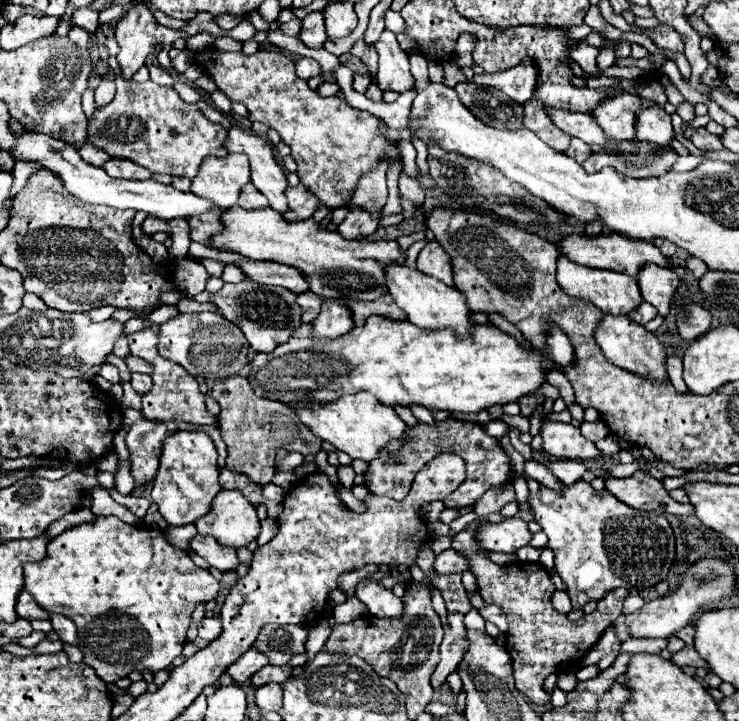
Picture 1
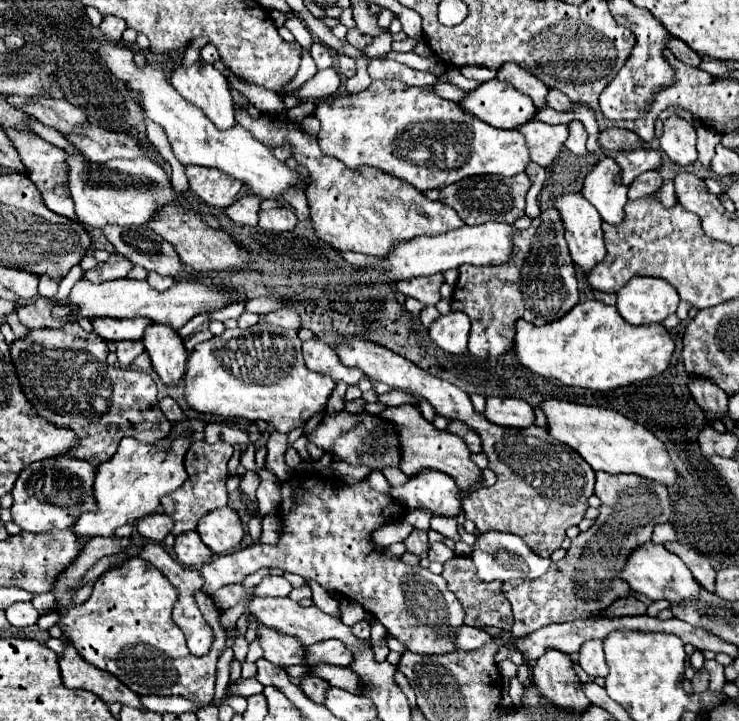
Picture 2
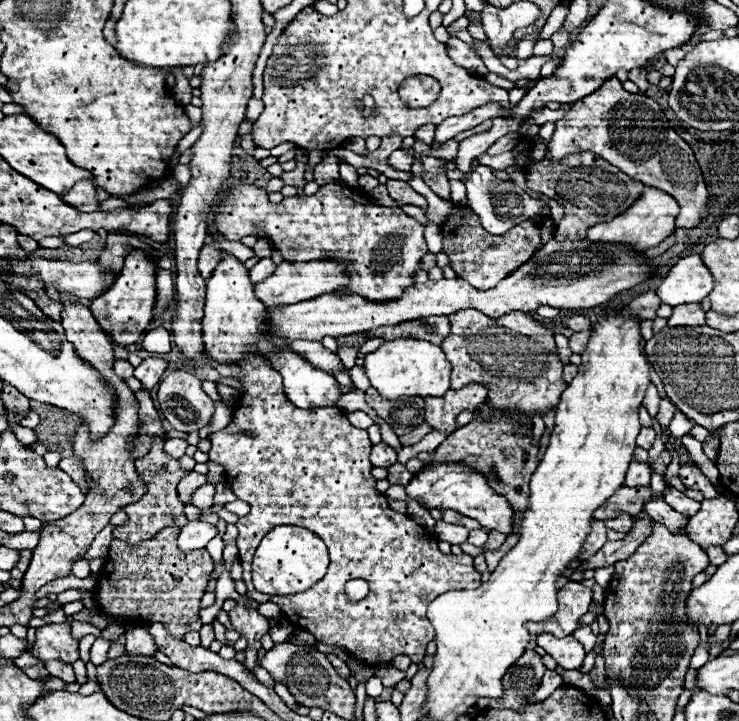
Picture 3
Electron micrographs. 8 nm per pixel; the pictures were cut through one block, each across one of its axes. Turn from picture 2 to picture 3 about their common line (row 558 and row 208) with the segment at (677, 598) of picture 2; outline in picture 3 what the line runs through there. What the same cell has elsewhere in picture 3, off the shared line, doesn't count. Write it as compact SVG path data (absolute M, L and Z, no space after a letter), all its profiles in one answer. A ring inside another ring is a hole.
M644 186L644 192L640 194L640 200L636 200L636 204L632 204L624 214L616 216L614 220L592 226L588 230L588 240L590 242L632 244L636 250L646 250L646 248L658 246L664 238L668 238L676 230L674 220L676 220L678 212L680 212L680 206L672 196L668 196L666 192L662 192L658 188Z

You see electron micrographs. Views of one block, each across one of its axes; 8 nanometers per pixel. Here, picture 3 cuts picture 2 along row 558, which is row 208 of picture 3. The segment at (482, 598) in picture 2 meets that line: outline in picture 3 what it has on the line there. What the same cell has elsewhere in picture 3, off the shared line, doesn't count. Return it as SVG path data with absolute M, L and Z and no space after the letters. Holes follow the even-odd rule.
M452 204L452 212L442 224L442 252L450 260L450 268L458 274L458 278L468 280L478 290L494 288L504 276L510 276L520 264L528 262L542 242L542 232L538 224L522 222L504 236L492 236L484 232L480 218L468 206Z

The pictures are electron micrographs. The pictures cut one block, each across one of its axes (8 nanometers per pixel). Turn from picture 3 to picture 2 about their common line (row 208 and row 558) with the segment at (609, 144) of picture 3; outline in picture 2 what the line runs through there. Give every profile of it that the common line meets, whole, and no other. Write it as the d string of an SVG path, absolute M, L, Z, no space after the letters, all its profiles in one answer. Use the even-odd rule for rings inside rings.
M672 542L672 544L664 544L668 550L672 550L686 566L688 570L692 572L692 576L696 578L696 582L708 590L708 592L714 592L714 578L716 578L716 572L714 568L710 566L708 558L698 554L694 548L686 546L686 544L678 544L678 542Z

